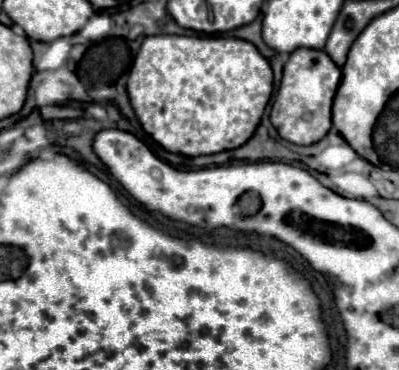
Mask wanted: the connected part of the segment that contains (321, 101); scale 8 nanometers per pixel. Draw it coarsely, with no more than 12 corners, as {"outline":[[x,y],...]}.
{"outline":[[295,50],[269,116],[299,146],[331,128],[341,70]]}

